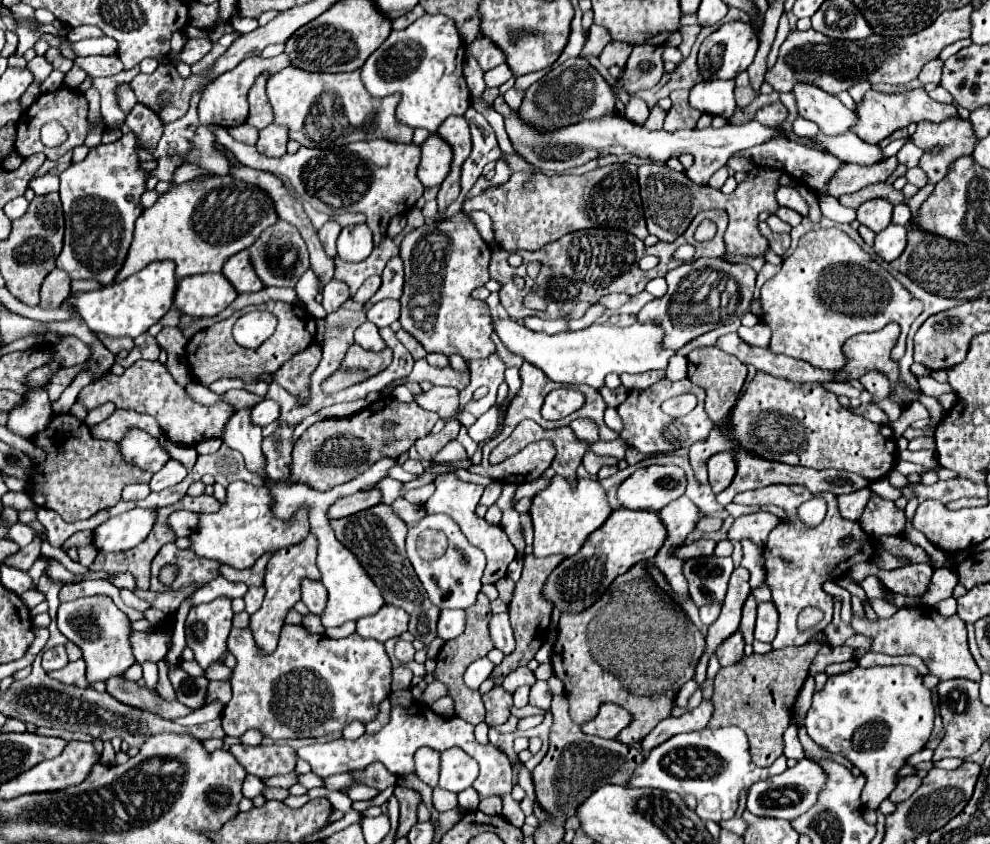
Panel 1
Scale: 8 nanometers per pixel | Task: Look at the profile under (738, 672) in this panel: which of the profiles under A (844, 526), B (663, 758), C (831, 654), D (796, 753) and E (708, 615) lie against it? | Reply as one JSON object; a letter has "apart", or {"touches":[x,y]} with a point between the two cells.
{"A":{"touches":[790,647]},"B":{"touches":[748,744]},"C":{"touches":[812,660]},"D":{"touches":[783,733]},"E":"apart"}

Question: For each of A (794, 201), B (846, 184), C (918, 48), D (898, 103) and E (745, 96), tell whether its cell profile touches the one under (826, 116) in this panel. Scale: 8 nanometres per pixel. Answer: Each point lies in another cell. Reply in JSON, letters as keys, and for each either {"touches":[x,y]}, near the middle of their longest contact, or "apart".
{"A":"apart","B":"apart","C":{"touches":[813,84]},"D":{"touches":[856,119]},"E":"apart"}

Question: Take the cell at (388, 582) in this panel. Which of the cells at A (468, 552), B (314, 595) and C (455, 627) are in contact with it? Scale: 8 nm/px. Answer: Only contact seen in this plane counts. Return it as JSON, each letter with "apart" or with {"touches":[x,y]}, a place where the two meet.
{"A":{"touches":[415,572]},"B":"apart","C":{"touches":[437,622]}}

